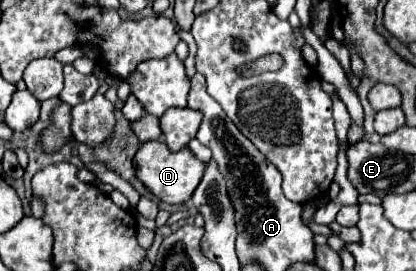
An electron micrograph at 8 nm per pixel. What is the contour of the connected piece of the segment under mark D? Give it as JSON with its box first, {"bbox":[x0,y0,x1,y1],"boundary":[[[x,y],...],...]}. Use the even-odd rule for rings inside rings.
{"bbox":[133,139,205,205],"boundary":[[[161,139],[143,143],[141,149],[137,151],[137,157],[133,159],[133,167],[135,167],[137,177],[143,181],[143,185],[159,201],[169,203],[169,205],[189,201],[193,191],[197,189],[201,177],[203,177],[203,171],[205,171],[205,163],[201,163],[189,149],[181,149],[177,153],[173,153],[173,151],[169,151],[165,141],[161,141]]]}

